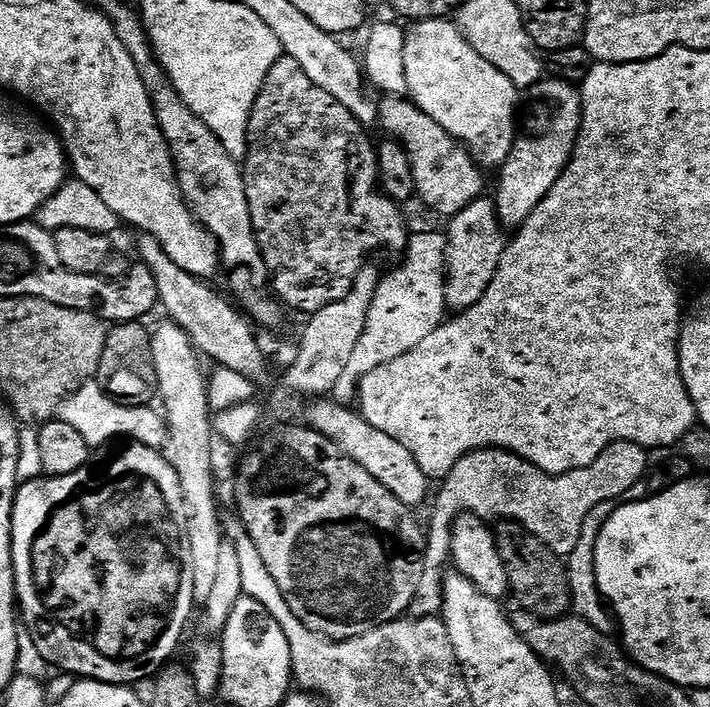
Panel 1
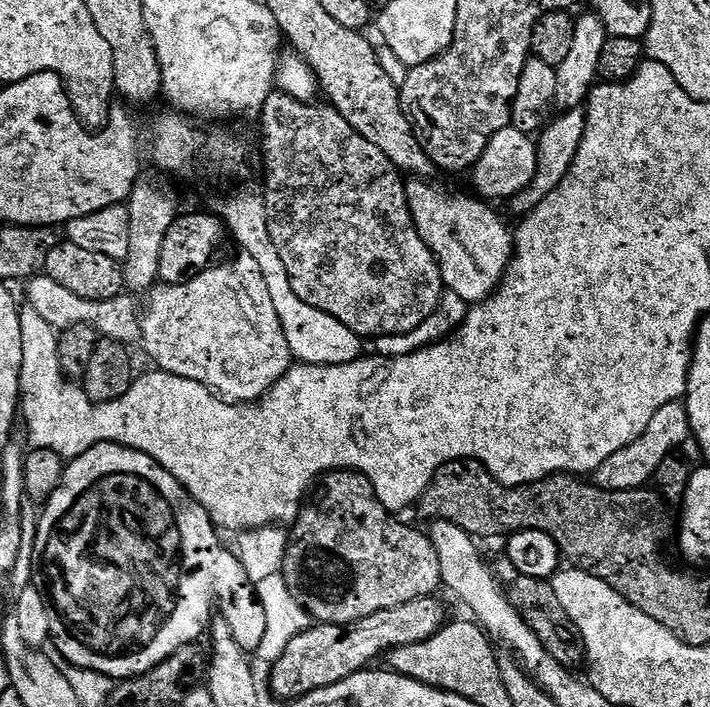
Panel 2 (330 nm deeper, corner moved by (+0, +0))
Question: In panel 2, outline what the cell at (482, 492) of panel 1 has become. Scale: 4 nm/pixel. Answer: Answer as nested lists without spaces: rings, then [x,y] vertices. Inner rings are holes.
[[[683,403],[667,404],[654,414],[654,422],[630,446],[618,450],[618,454],[610,454],[602,466],[598,466],[594,473],[594,483],[602,490],[634,490],[643,488],[653,483],[658,466],[667,456],[677,451],[679,444],[684,444],[692,436],[692,427],[688,417],[688,409]]]

